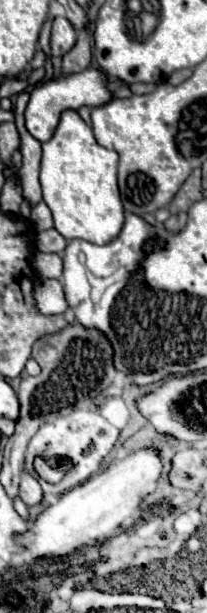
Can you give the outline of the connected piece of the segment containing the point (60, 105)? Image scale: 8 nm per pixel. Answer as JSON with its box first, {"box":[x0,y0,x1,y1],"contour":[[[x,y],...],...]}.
{"box":[25,67,113,143],"contour":[[[89,67],[81,73],[75,73],[75,75],[67,75],[67,77],[61,77],[61,79],[53,79],[41,87],[35,87],[31,91],[31,99],[29,99],[29,105],[25,109],[25,125],[27,125],[27,131],[39,139],[41,143],[49,141],[59,125],[59,119],[61,119],[61,113],[71,109],[71,111],[77,111],[79,107],[101,107],[105,103],[109,103],[113,99],[113,91],[109,89],[109,79],[107,75],[101,71],[101,69],[95,69],[95,67]]]}

